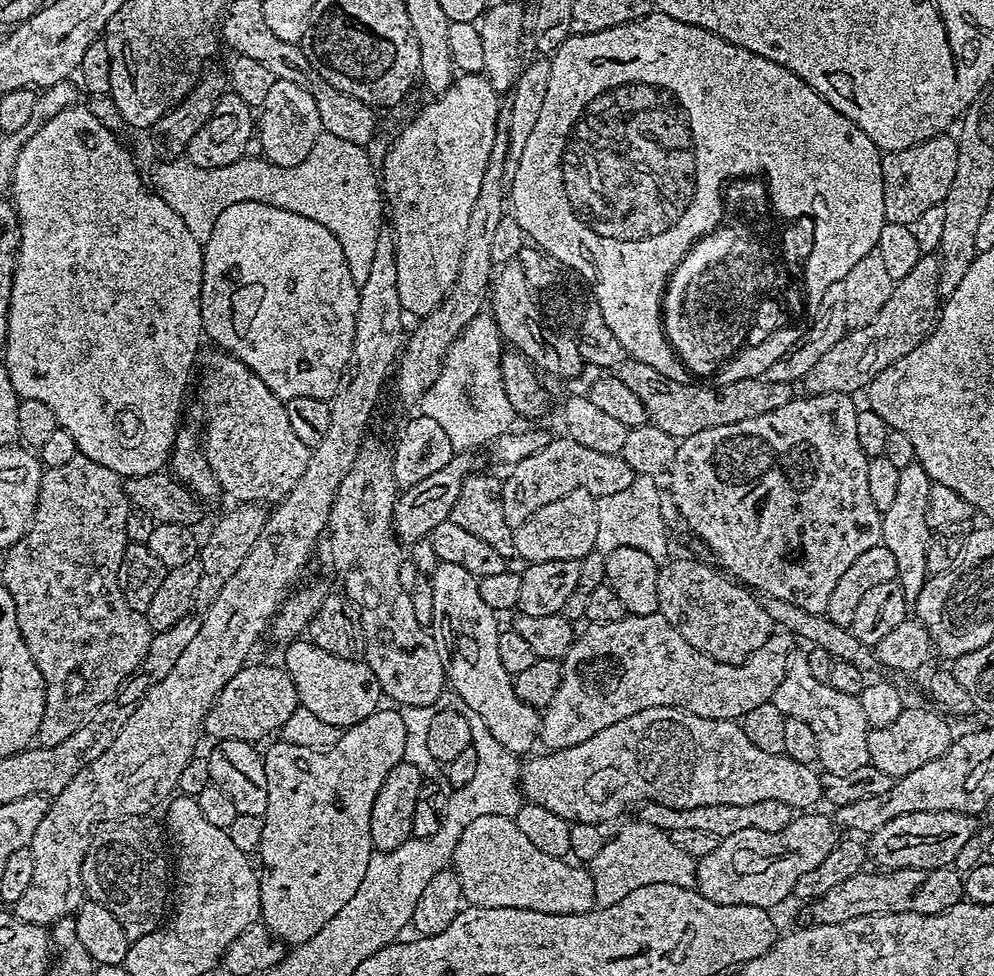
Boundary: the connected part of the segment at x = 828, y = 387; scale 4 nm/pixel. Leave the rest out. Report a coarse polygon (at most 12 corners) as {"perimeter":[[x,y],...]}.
{"perimeter":[[921,255],[886,306],[845,332],[802,381],[856,394],[932,333],[940,257]]}

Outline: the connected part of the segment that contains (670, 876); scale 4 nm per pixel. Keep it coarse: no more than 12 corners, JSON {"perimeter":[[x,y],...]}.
{"perimeter":[[647,822],[623,824],[590,865],[599,907],[638,886],[695,888],[696,860]]}

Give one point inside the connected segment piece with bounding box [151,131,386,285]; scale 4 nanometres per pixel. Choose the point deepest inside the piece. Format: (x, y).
(335, 184)

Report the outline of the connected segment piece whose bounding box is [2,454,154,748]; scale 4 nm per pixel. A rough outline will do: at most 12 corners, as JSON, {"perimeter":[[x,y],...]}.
{"perimeter":[[44,468],[2,586],[66,742],[154,635],[118,586],[124,480]]}

